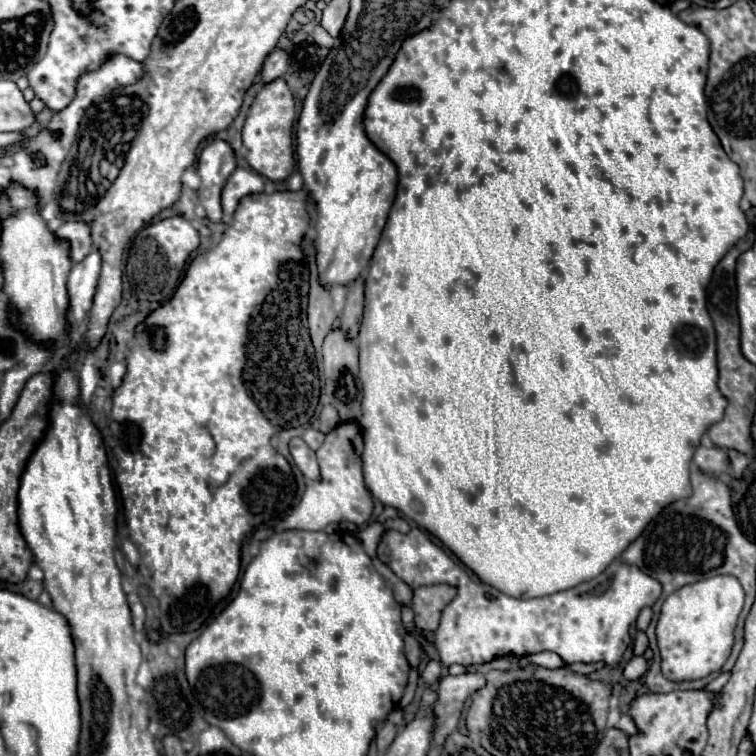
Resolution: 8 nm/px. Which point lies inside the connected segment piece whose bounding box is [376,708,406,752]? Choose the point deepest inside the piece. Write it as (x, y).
(387, 733)

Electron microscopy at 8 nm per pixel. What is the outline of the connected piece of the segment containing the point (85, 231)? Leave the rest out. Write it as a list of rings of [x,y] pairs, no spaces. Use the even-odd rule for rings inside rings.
[[[66,222],[54,232],[54,236],[70,244],[70,258],[74,264],[82,262],[92,250],[90,228],[84,222]]]

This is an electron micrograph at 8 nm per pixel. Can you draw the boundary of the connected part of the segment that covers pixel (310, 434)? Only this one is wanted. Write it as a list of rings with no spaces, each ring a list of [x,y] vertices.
[[[308,428],[308,430],[304,432],[304,436],[302,436],[302,438],[306,440],[306,444],[308,444],[312,450],[318,450],[318,448],[320,448],[320,444],[322,444],[322,440],[324,440],[324,434],[322,434],[320,430]]]

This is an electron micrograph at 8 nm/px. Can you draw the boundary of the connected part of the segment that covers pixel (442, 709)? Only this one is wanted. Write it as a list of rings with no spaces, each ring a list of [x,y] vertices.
[[[460,674],[460,676],[444,676],[438,682],[438,698],[432,704],[432,730],[436,738],[450,734],[456,728],[458,716],[464,708],[468,694],[480,690],[484,686],[482,674]]]

